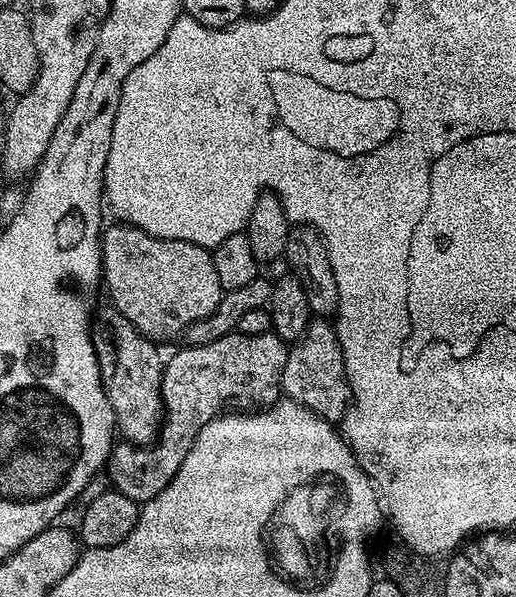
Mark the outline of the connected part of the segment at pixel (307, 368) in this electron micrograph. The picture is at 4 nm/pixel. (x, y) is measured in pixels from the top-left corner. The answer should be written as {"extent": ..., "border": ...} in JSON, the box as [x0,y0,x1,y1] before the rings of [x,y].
{"extent":[281,317,351,421],"border":[[[322,317],[311,318],[303,335],[287,350],[284,361],[284,373],[282,374],[281,390],[285,398],[294,399],[300,405],[318,414],[320,418],[329,421],[338,421],[345,416],[351,402],[350,382],[346,380],[346,366],[344,365],[344,353],[340,349],[338,332],[333,322]]]}

